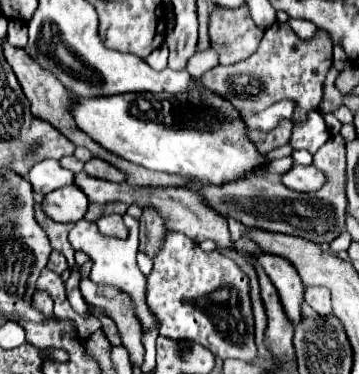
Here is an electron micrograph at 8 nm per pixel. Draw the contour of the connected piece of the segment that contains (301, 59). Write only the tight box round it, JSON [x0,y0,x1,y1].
[200,21,332,111]

